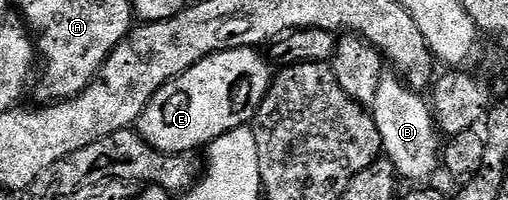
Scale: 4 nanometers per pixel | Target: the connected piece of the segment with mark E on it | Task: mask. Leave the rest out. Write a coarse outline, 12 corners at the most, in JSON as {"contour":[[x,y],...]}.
{"contour":[[204,57],[147,103],[137,132],[189,155],[249,125],[270,62]]}

